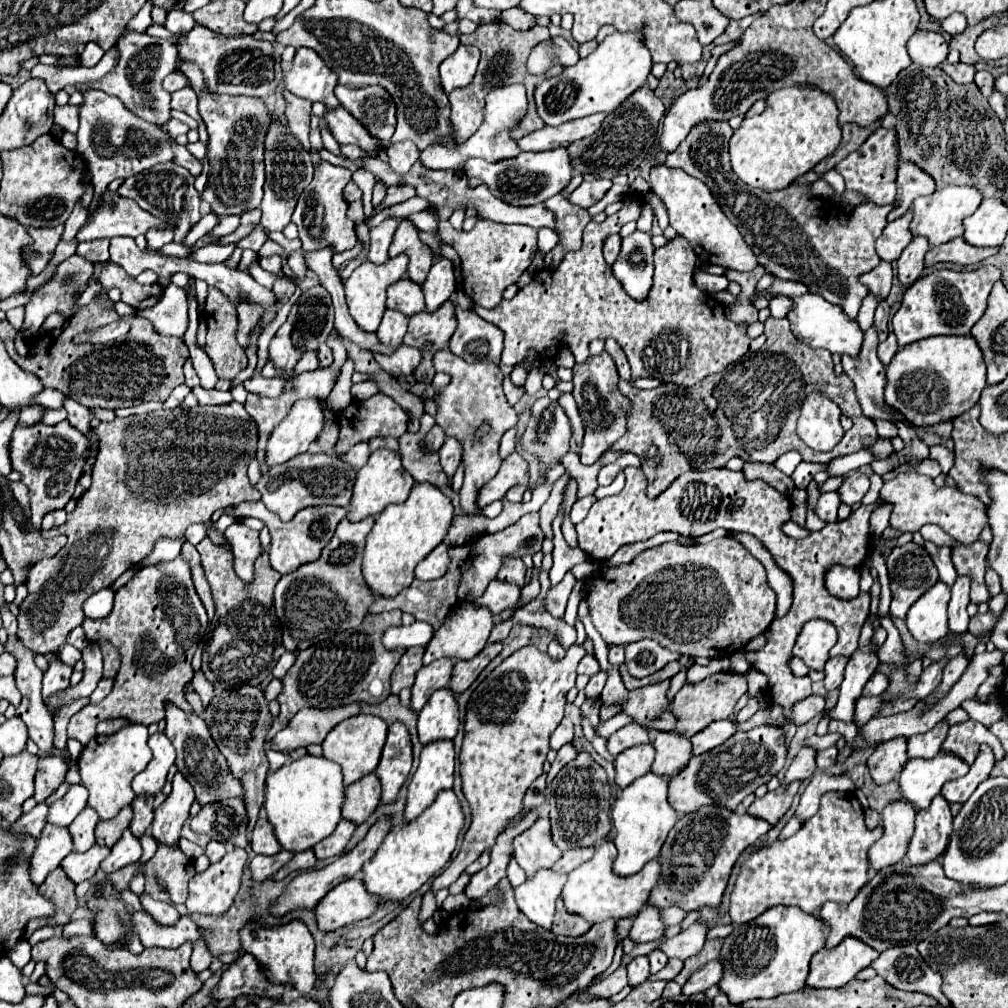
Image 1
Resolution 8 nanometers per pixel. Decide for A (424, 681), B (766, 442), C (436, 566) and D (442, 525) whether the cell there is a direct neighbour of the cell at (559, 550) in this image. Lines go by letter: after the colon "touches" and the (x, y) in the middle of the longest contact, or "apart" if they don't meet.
A: apart
B: apart
C: apart
D: apart

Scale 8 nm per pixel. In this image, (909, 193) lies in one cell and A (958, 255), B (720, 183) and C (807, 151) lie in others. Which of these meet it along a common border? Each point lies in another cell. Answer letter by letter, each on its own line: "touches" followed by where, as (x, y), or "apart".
A: apart
B: touches (888, 213)
C: apart

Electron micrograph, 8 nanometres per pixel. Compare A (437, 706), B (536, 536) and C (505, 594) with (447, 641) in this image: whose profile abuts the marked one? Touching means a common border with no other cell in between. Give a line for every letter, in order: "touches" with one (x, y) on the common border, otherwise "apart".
A: apart
B: touches (449, 613)
C: touches (484, 608)

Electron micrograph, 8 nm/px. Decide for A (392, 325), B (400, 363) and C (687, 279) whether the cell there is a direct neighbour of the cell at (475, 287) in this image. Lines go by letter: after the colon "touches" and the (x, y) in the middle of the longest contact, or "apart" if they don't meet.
A: apart
B: apart
C: touches (486, 307)

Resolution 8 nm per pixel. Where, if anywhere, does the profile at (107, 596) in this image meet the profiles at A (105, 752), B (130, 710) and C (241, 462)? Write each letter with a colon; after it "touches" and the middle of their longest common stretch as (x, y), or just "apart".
A: apart
B: touches (107, 614)
C: touches (91, 596)

